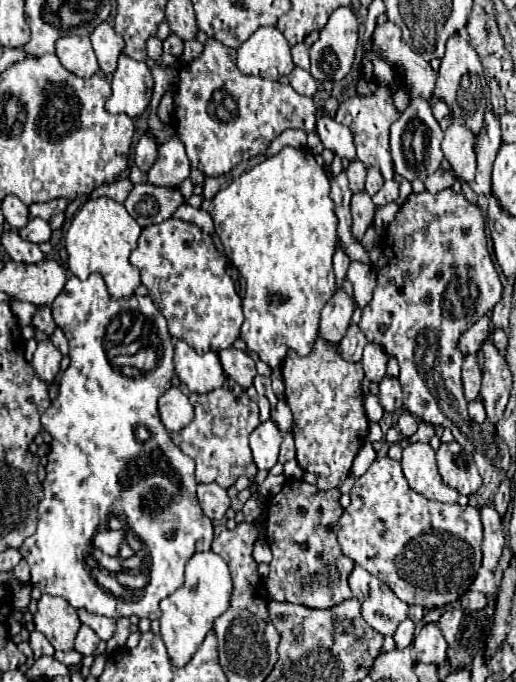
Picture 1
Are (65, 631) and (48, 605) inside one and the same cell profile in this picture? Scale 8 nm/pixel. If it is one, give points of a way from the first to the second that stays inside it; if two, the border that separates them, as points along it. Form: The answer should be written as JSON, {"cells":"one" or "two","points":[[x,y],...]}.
{"cells":"one","points":[[60,617]]}

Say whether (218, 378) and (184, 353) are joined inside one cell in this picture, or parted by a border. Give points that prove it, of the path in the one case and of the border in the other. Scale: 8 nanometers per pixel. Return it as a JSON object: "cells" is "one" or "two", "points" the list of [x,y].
{"cells":"one","points":[[200,369]]}

